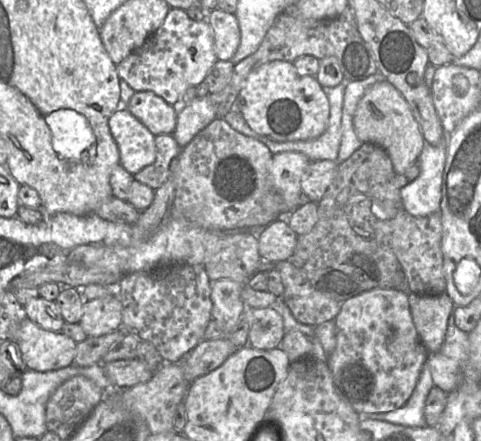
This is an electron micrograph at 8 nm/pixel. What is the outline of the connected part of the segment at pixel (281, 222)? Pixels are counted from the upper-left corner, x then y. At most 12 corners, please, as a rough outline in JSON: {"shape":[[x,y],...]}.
{"shape":[[286,218],[258,231],[262,261],[291,260],[298,235]]}

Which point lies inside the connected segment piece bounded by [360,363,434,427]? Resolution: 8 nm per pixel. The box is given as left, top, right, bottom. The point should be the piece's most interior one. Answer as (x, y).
(411, 414)

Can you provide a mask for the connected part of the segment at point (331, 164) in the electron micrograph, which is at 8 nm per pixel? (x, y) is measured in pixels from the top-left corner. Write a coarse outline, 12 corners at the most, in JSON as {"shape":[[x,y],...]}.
{"shape":[[311,161],[301,182],[318,203],[336,177],[338,162]]}

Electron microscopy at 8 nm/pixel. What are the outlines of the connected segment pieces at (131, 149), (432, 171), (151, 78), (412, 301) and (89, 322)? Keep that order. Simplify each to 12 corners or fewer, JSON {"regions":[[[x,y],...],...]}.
{"regions":[[[129,110],[109,118],[119,165],[134,175],[156,159],[155,135]],[[448,134],[425,142],[421,171],[400,189],[413,216],[440,211]],[[171,8],[117,65],[178,106],[217,60],[208,21]],[[408,293],[417,332],[440,350],[454,305],[446,293]],[[117,294],[84,301],[78,324],[87,336],[122,327]]]}

